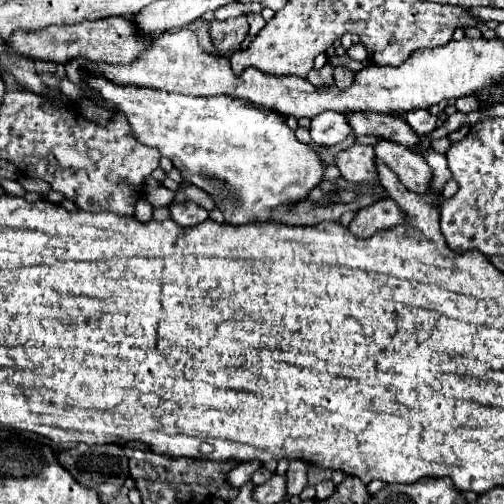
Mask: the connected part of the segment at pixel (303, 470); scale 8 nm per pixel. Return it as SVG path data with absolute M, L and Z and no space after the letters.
M293 460L289 462L289 470L287 470L287 494L285 500L289 500L291 496L299 496L303 492L303 488L307 486L307 464L301 460Z

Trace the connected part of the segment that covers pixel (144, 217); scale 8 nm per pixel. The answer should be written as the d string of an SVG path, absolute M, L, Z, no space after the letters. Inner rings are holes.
M141 198L141 200L137 202L135 218L137 218L139 222L149 222L149 220L153 220L153 206L151 206L145 198Z

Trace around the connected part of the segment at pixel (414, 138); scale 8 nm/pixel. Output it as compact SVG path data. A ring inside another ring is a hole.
M345 114L347 122L355 136L371 134L379 136L383 140L391 140L397 144L403 144L407 148L413 148L419 144L419 136L409 128L409 124L401 116L393 114Z

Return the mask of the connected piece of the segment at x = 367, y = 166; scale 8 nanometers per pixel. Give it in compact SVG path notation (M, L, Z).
M351 144L349 148L341 150L335 156L335 166L341 170L341 176L355 184L369 184L377 186L377 168L375 168L375 154L371 146Z

